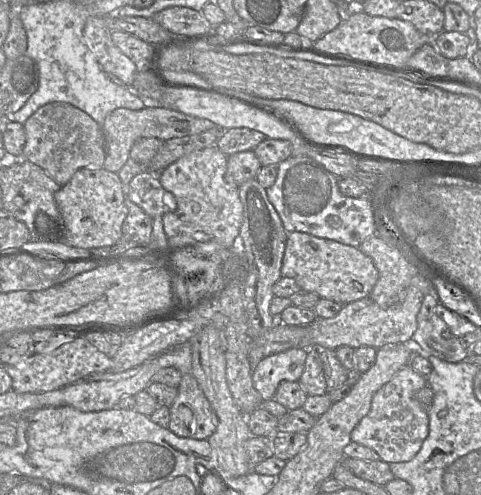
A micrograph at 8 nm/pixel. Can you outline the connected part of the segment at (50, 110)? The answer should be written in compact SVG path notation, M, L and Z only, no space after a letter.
M50 102L24 123L26 142L22 159L41 167L59 186L69 182L81 168L103 168L106 141L100 125L87 113L67 102Z

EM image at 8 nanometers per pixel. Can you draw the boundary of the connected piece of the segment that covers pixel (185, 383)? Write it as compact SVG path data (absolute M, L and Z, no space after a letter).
M184 372L177 389L177 397L170 406L168 429L178 437L207 440L216 430L217 419L196 379L190 372Z

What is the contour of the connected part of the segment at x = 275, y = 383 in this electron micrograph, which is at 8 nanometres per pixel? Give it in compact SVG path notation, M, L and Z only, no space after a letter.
M296 347L260 360L252 370L252 381L261 400L272 400L282 381L299 381L306 358L307 349Z

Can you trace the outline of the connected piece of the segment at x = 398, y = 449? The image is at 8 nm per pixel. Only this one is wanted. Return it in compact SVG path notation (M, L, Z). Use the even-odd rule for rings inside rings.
M410 364L401 368L372 399L369 413L358 423L351 433L351 441L373 449L381 460L390 464L408 462L420 450L429 433L428 410L424 409L417 400L416 393L428 385L427 377L415 371Z

